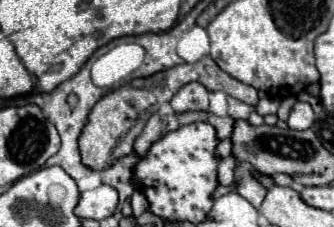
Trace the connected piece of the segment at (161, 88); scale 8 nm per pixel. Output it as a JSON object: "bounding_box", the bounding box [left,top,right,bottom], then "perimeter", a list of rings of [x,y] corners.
{"bounding_box":[78,57,258,171],"perimeter":[[[204,57],[196,63],[182,63],[164,71],[158,71],[150,77],[140,77],[124,83],[118,89],[112,89],[100,97],[100,101],[92,107],[88,121],[80,133],[78,139],[78,149],[82,163],[94,171],[106,171],[112,167],[118,159],[130,155],[134,151],[134,141],[140,135],[140,131],[146,125],[146,119],[160,109],[162,103],[168,103],[172,95],[190,81],[202,83],[208,91],[224,91],[230,97],[236,97],[248,105],[258,103],[258,91],[246,83],[236,81],[228,73],[224,73],[210,57]]]}

